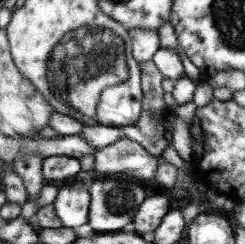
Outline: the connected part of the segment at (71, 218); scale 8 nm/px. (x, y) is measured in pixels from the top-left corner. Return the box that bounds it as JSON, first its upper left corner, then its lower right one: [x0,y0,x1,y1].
[55,182,90,228]

